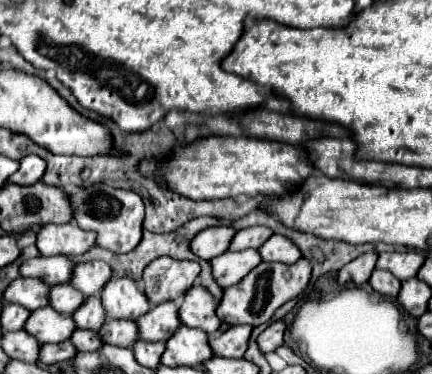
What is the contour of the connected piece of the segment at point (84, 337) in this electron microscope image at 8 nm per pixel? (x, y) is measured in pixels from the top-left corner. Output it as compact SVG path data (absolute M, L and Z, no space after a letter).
M76 329L70 335L70 343L78 349L78 351L94 351L98 347L102 347L102 339L98 339L98 333L90 331L90 329Z

